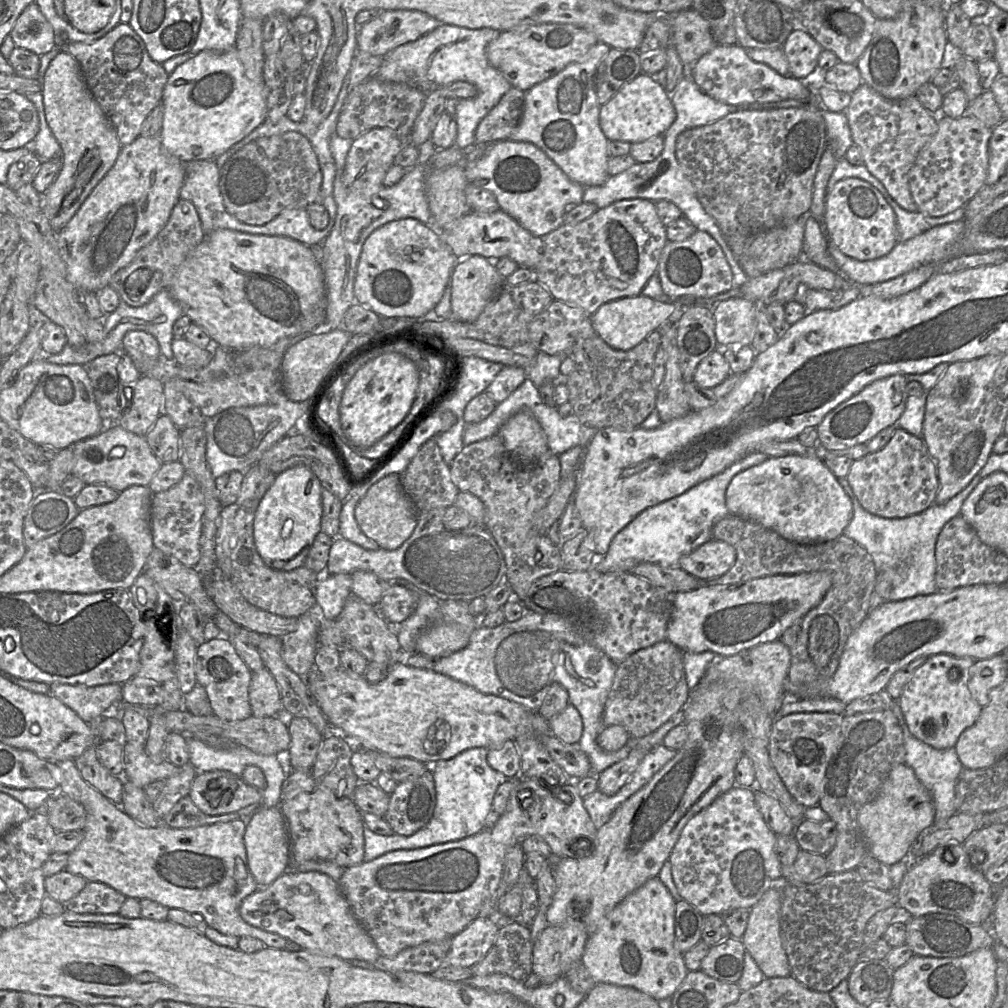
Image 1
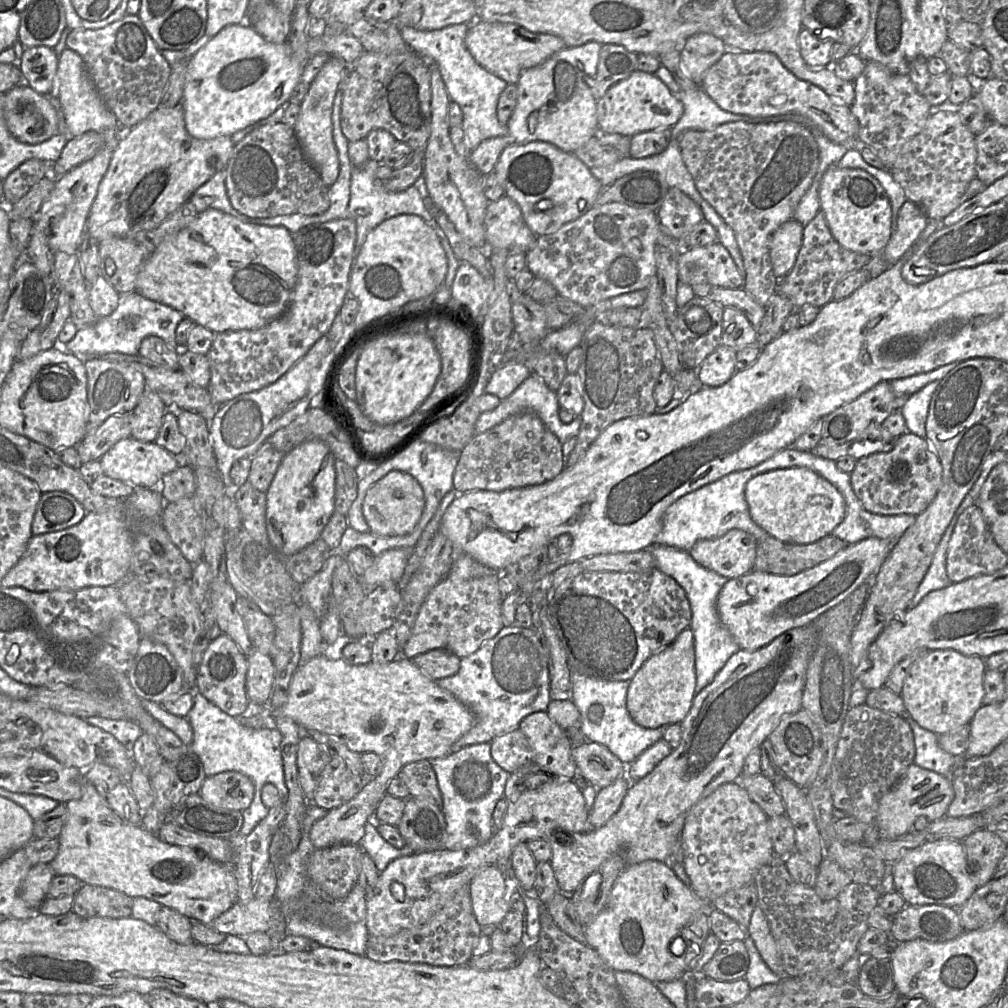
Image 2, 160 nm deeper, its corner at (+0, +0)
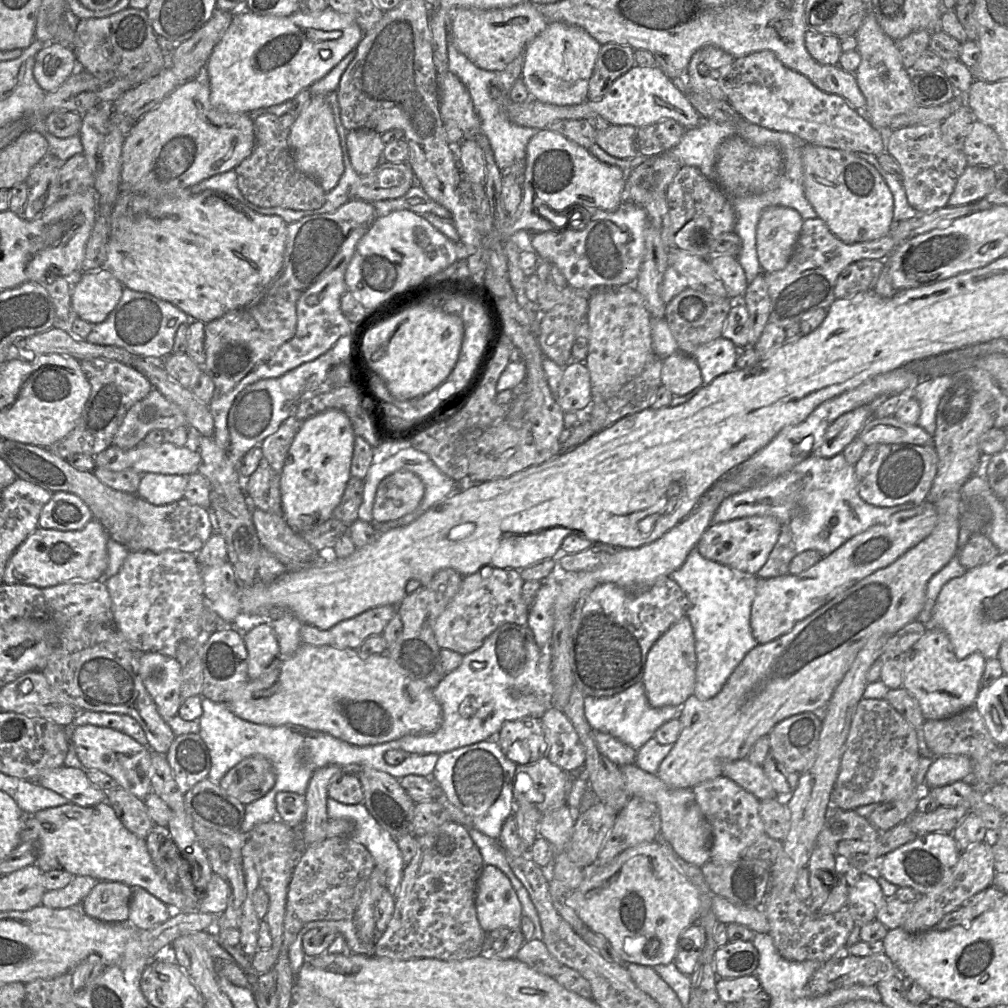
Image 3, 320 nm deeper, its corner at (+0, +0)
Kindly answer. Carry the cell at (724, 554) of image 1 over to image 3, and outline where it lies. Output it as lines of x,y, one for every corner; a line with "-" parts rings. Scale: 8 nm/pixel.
751,516
718,524
712,523
696,547
706,559
757,575
777,543
780,531
780,523
773,516

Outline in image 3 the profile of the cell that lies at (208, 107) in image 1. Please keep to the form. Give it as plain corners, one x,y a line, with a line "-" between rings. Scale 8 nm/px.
330,7
320,13
307,13
301,9
285,17
256,15
247,9
240,9
233,14
230,26
213,49
205,66
210,101
216,108
230,113
250,113
259,108
291,101
356,49
363,35
351,16
336,12

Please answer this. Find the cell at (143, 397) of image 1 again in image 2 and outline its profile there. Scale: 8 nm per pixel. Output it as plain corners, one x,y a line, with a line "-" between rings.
146,387
138,404
130,412
131,437
154,442
166,409
160,397

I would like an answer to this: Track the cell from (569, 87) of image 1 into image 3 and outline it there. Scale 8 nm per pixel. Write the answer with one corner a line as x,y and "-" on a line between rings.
550,22
524,50
521,78
530,99
558,106
582,104
588,99
589,81
601,44
581,27

